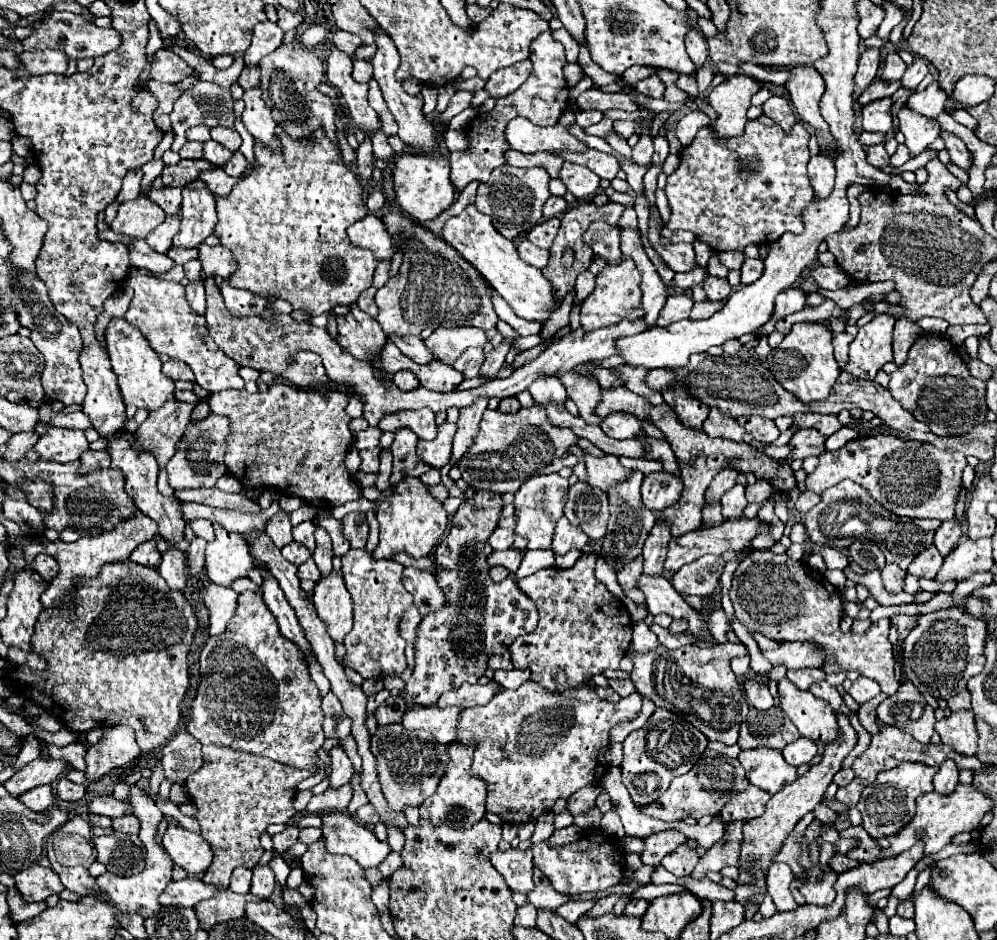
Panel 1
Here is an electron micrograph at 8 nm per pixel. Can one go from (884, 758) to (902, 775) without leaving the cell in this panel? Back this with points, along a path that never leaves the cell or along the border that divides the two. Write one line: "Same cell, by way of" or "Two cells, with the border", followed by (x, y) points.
Two cells, with the border (856, 807), (861, 799), (861, 794), (865, 791), (865, 788), (868, 788), (875, 782), (878, 773), (892, 770), (905, 762), (919, 763), (937, 768)

